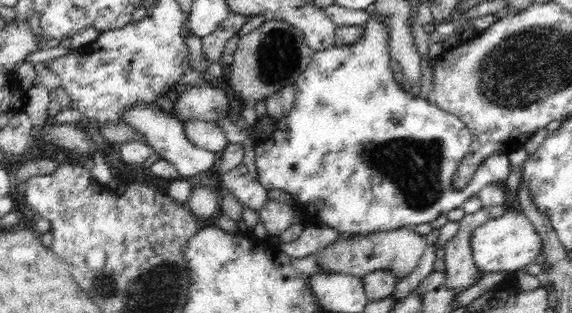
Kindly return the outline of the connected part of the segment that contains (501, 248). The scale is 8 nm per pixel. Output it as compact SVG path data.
M508 207L498 219L485 221L472 232L471 248L474 263L482 271L516 272L521 267L535 263L538 255L544 251L539 233L529 219L515 209Z

